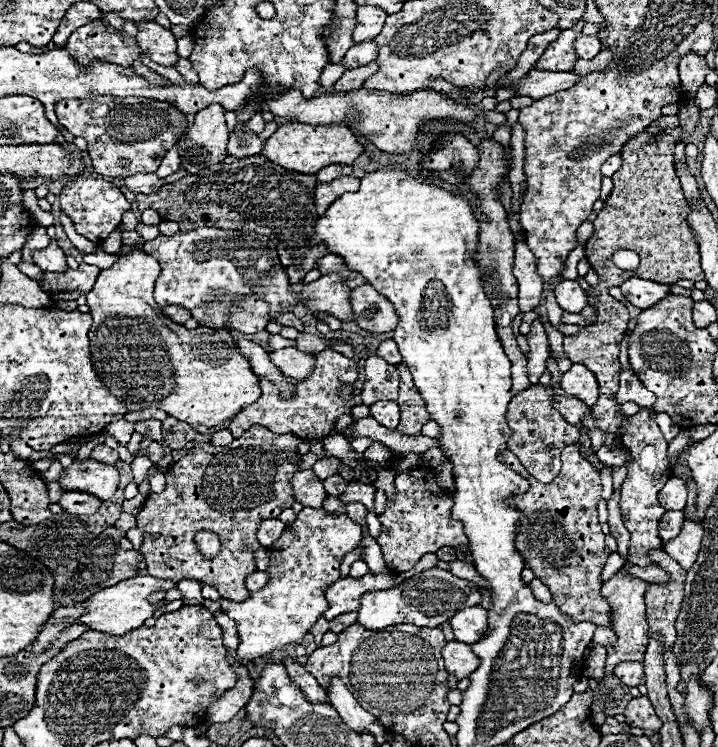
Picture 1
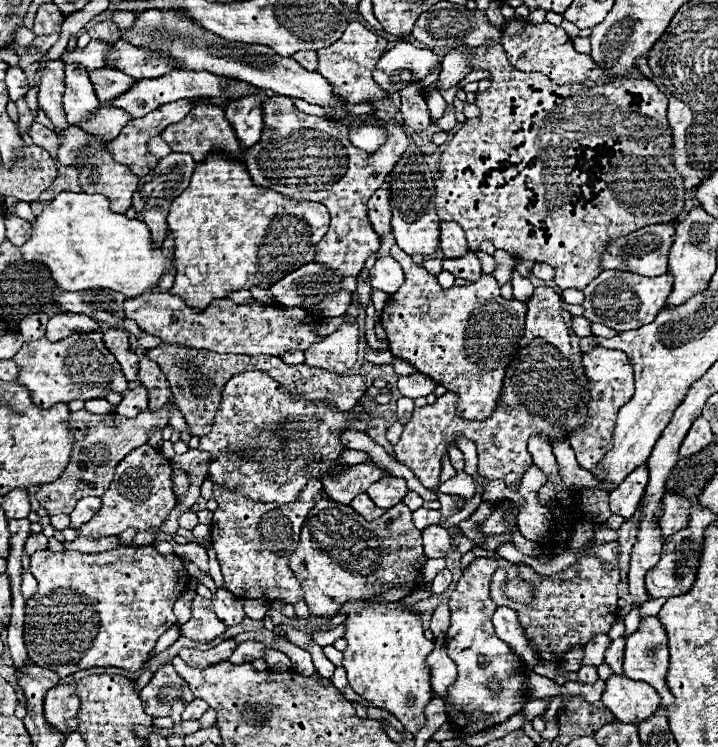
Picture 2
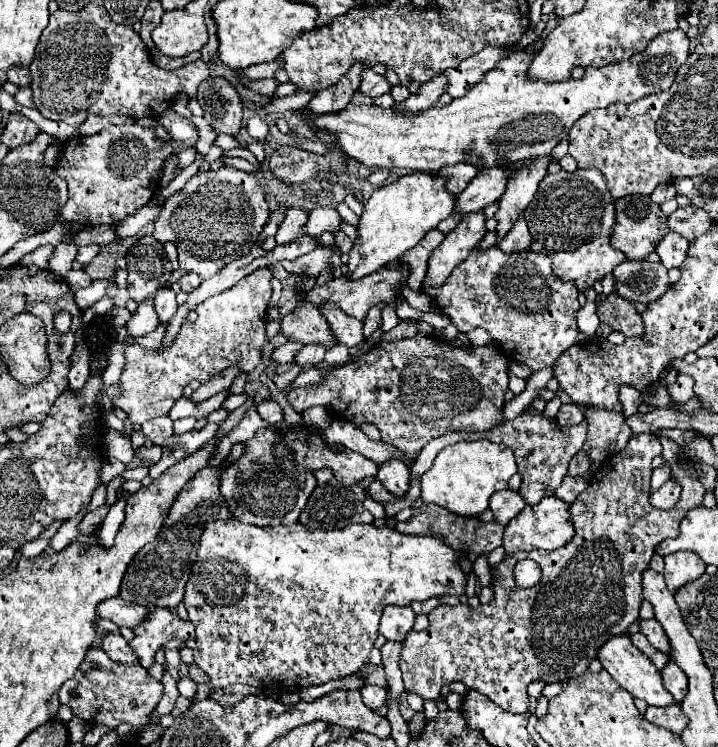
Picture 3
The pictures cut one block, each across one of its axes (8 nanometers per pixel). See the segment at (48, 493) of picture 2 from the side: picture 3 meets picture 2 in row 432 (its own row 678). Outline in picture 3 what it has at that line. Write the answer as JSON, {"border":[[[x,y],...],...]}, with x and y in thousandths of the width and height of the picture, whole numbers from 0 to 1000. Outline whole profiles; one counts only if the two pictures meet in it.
{"border":[[[125,867],[111,897],[84,921],[84,942],[97,945],[100,956],[114,961],[114,967],[125,972],[145,969],[150,977],[162,977],[167,969],[184,969],[195,977],[223,940],[223,932],[226,913],[214,910],[203,894],[195,889],[164,889],[142,867]]]}

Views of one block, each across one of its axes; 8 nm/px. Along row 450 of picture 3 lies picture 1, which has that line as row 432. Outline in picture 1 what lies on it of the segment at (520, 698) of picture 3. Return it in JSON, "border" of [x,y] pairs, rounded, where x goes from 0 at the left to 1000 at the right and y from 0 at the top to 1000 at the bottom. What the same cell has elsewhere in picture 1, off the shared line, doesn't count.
{"border":[[[894,546],[889,554],[875,557],[869,562],[869,573],[861,581],[864,594],[880,616],[872,621],[875,637],[864,653],[864,685],[869,693],[869,701],[880,718],[877,723],[877,755],[886,758],[908,758],[903,750],[903,736],[919,736],[922,720],[916,718],[916,699],[925,691],[925,680],[916,672],[916,659],[925,653],[930,640],[936,637],[933,621],[930,621],[930,592],[925,589],[914,562],[911,549]]]}

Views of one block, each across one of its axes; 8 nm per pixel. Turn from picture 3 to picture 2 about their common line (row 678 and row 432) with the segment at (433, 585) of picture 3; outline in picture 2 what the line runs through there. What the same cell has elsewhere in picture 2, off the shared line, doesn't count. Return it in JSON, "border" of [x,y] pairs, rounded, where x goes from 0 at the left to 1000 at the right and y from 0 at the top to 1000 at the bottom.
{"border":[[[340,498],[318,509],[309,522],[306,549],[298,560],[295,578],[280,584],[277,602],[287,602],[301,616],[292,621],[292,643],[315,653],[331,653],[340,664],[362,672],[409,672],[429,640],[446,640],[476,621],[471,618],[479,597],[474,594],[474,578],[485,576],[487,568],[504,565],[507,552],[465,552],[457,541],[415,535],[415,530],[396,527],[393,519],[365,498]]]}

